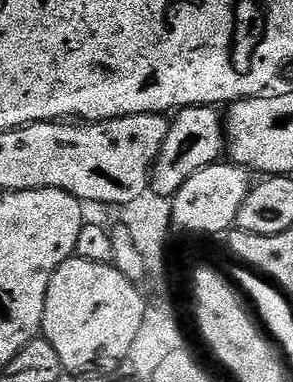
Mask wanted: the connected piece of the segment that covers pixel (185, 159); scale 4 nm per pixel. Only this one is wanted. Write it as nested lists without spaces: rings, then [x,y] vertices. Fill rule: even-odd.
[[[190,105],[181,108],[171,118],[166,143],[162,143],[162,149],[158,151],[158,157],[152,168],[150,189],[158,195],[172,198],[202,167],[210,167],[217,164],[225,156],[226,138],[224,136],[225,118],[219,108],[211,105]]]

